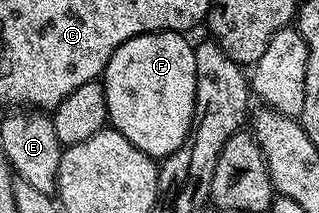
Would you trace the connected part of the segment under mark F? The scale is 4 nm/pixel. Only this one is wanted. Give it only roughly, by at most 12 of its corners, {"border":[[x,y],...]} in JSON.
{"border":[[182,32],[122,42],[108,124],[157,162],[192,128],[196,49]]}

